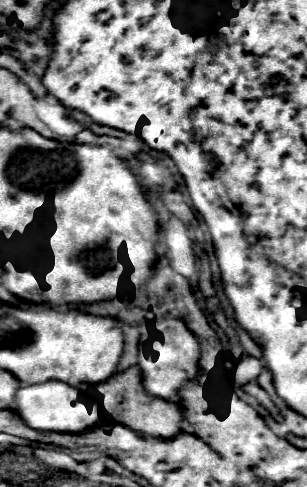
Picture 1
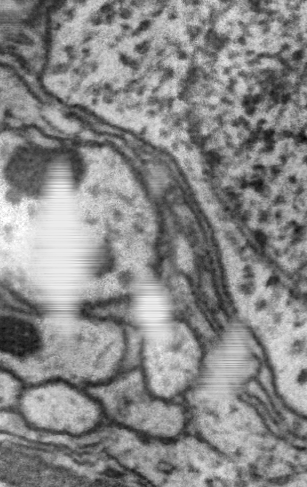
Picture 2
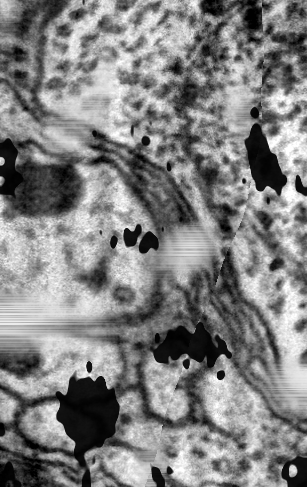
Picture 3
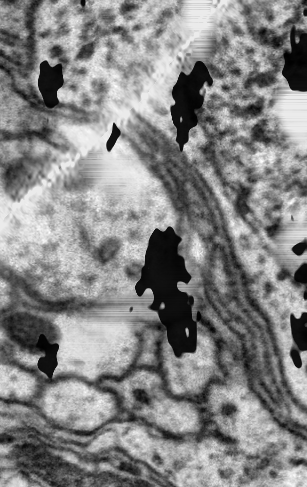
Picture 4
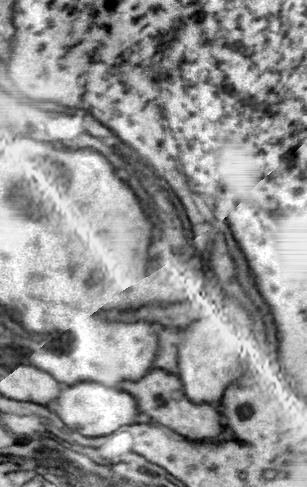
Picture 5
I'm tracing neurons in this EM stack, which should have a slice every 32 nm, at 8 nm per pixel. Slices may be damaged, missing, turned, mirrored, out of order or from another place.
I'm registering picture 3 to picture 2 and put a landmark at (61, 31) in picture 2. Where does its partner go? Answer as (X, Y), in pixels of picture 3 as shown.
(57, 48)

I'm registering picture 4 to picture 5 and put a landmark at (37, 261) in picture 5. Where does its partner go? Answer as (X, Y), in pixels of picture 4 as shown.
(51, 231)

